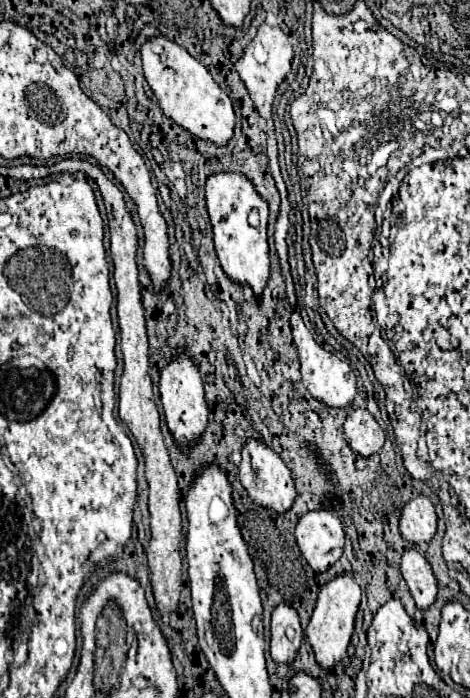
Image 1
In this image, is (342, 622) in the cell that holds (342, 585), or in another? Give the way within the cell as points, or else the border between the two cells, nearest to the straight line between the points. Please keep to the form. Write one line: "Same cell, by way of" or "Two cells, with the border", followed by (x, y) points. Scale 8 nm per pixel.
Same cell, by way of (343, 604)

